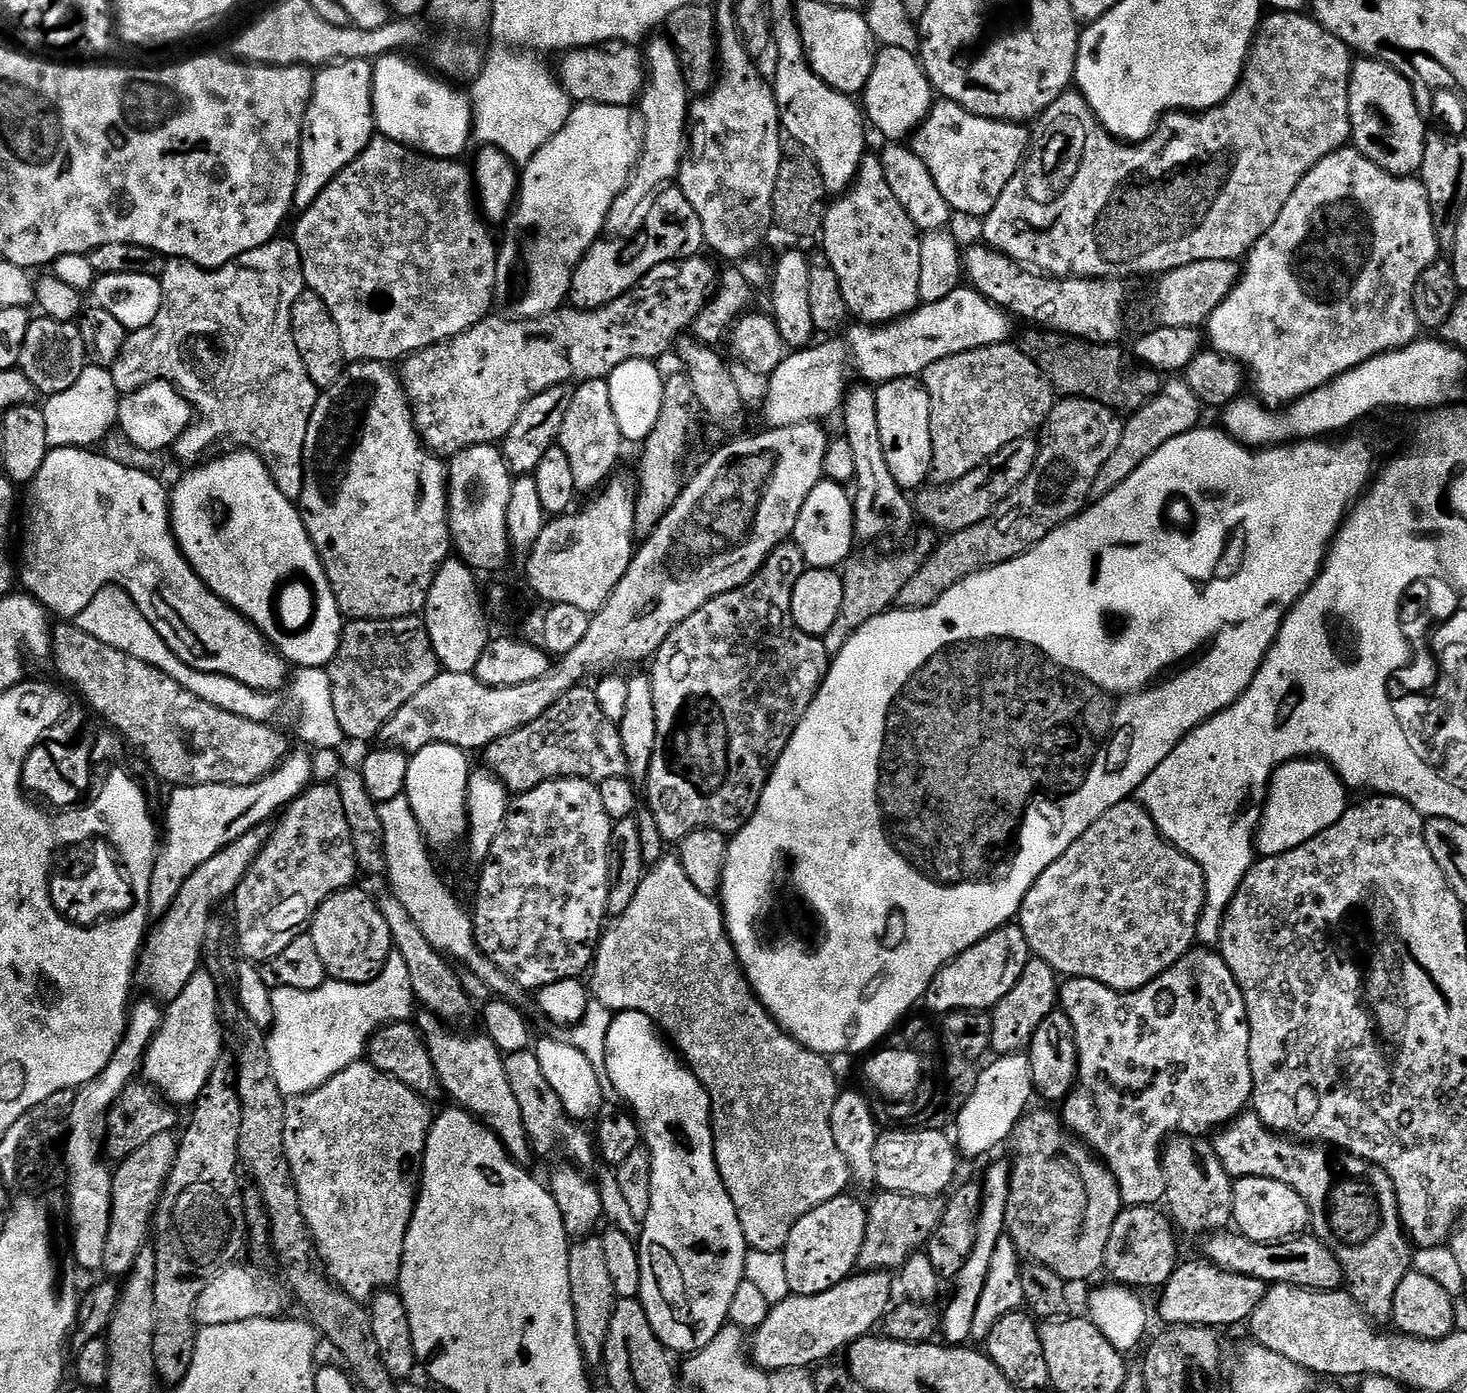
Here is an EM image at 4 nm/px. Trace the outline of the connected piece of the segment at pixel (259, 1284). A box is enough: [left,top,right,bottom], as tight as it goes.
[197,1262,285,1328]

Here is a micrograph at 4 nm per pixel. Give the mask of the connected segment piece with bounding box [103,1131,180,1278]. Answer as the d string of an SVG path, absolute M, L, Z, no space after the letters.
M163 1132L150 1138L146 1146L138 1146L134 1154L115 1165L112 1173L112 1218L103 1266L103 1271L112 1275L109 1277L127 1277L128 1271L134 1266L134 1258L138 1258L140 1251L149 1243L154 1232L154 1217L179 1149L177 1133Z

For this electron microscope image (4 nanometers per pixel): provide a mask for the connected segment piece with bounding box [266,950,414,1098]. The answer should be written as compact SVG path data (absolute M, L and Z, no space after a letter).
M395 950L388 956L378 975L365 984L347 984L329 978L322 986L318 986L318 990L303 992L289 988L273 988L270 996L272 996L272 1033L268 1036L266 1055L270 1058L270 1066L274 1070L274 1082L278 1082L278 1090L286 1098L318 1090L318 1086L330 1082L334 1074L346 1070L346 1066L357 1063L365 1055L368 1039L385 1024L408 1022L414 1016L410 970L406 970L402 954Z

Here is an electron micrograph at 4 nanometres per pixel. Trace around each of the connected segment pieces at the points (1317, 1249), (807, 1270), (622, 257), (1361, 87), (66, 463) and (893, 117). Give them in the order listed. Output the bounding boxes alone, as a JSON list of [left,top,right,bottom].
[[1202,1230,1344,1292],[782,1194,868,1296],[568,187,705,310],[1348,58,1429,177],[18,448,290,694],[862,47,934,141]]

